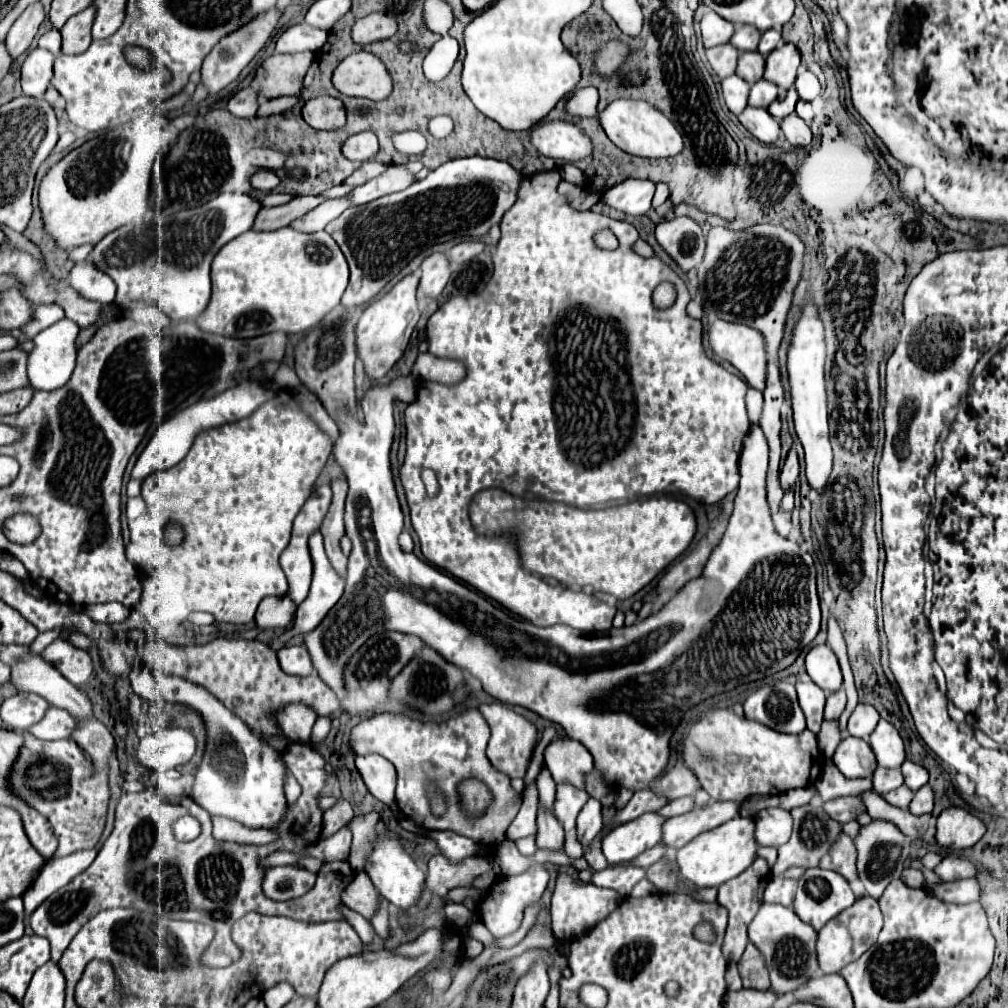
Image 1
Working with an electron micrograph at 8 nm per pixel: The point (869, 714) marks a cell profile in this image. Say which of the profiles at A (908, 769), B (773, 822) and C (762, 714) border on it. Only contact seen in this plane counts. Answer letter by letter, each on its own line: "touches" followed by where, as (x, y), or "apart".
A: apart
B: apart
C: apart

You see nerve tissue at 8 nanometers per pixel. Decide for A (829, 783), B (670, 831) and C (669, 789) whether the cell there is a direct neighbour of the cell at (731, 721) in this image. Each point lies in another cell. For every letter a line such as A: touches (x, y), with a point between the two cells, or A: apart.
A: touches (820, 773)
B: touches (726, 799)
C: touches (693, 772)

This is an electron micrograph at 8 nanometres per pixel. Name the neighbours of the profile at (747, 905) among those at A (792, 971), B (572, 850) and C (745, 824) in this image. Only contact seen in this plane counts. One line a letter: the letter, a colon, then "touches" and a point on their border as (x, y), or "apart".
A: touches (751, 921)
B: apart
C: touches (739, 874)

